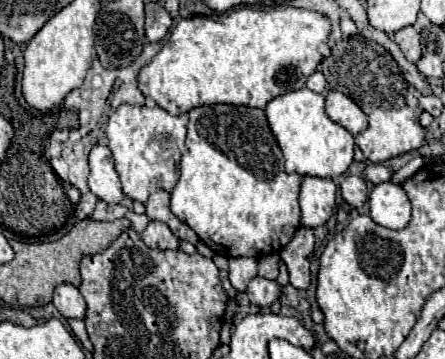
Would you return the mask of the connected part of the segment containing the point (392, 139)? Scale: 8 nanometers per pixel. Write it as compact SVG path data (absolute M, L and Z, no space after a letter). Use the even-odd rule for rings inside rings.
M360 33L342 37L320 63L320 71L334 91L348 95L368 115L368 129L356 135L356 145L368 161L380 163L422 147L426 131L418 123L422 113L418 109L420 93L402 77L398 63L382 45L362 37Z

